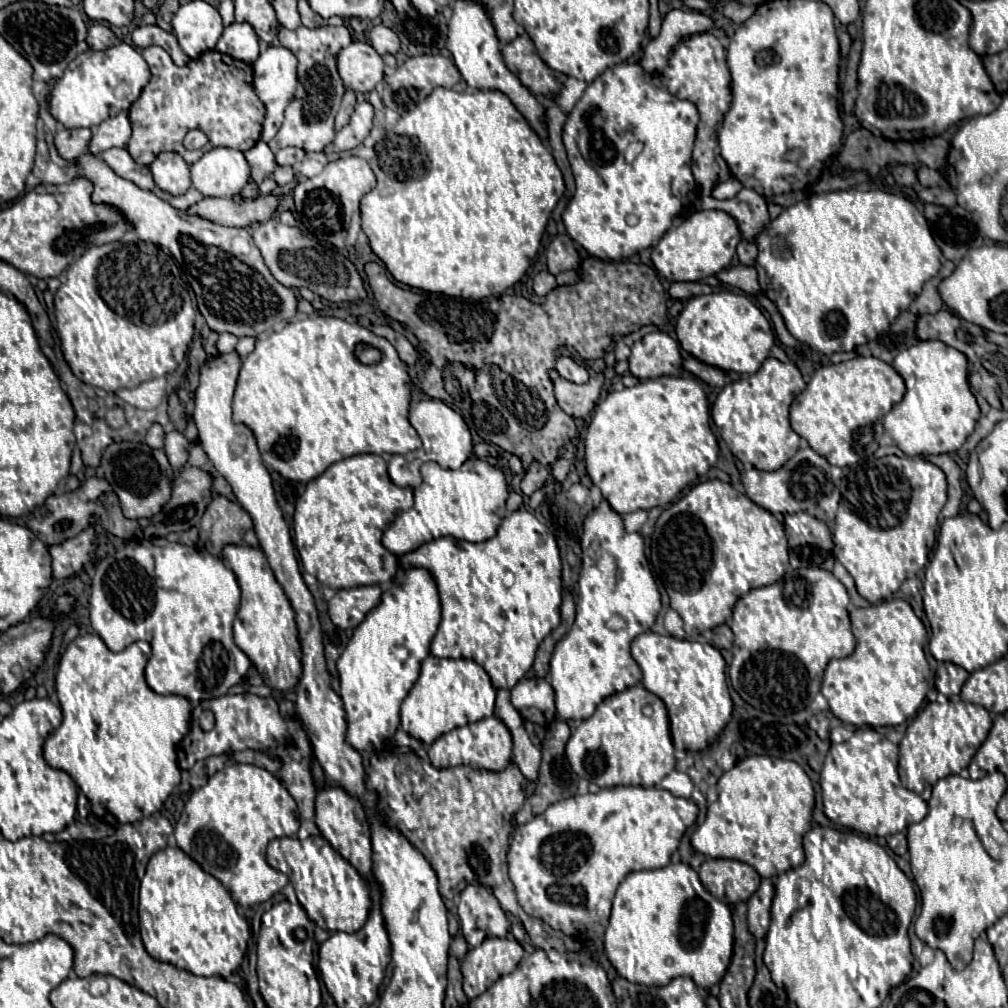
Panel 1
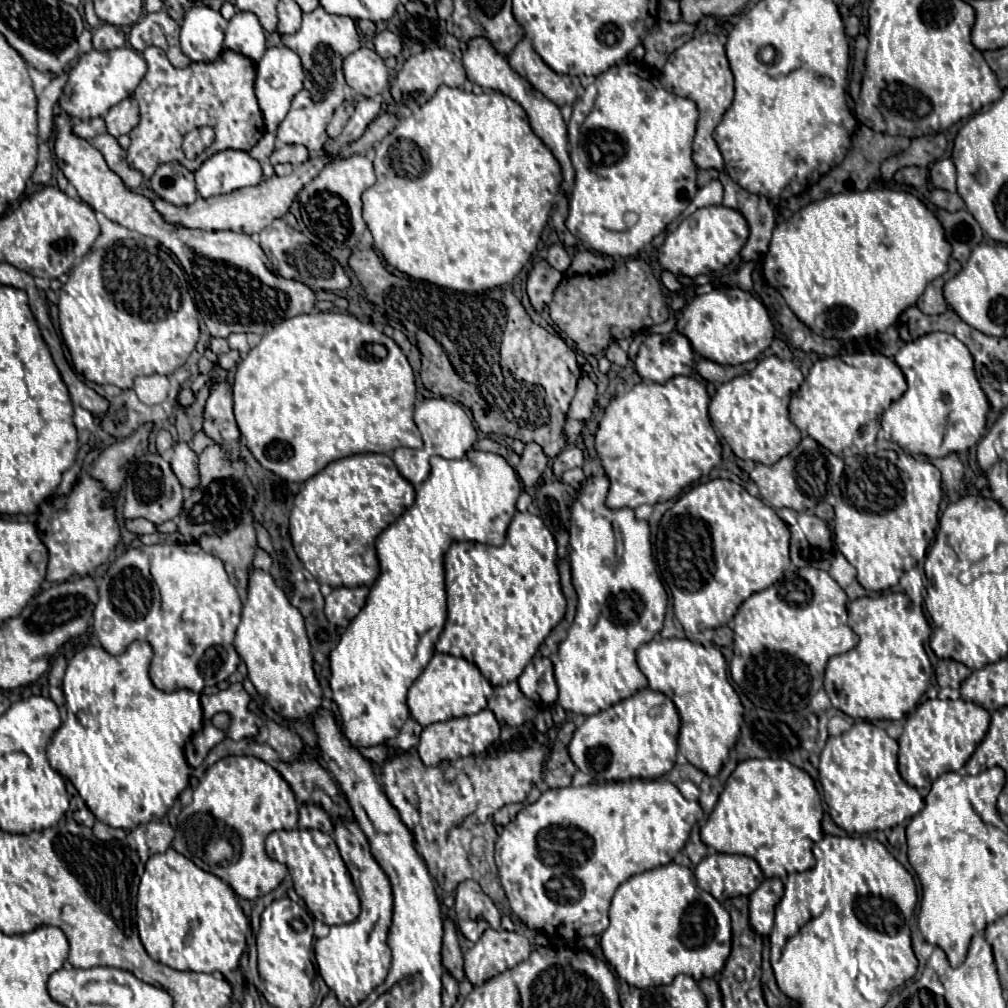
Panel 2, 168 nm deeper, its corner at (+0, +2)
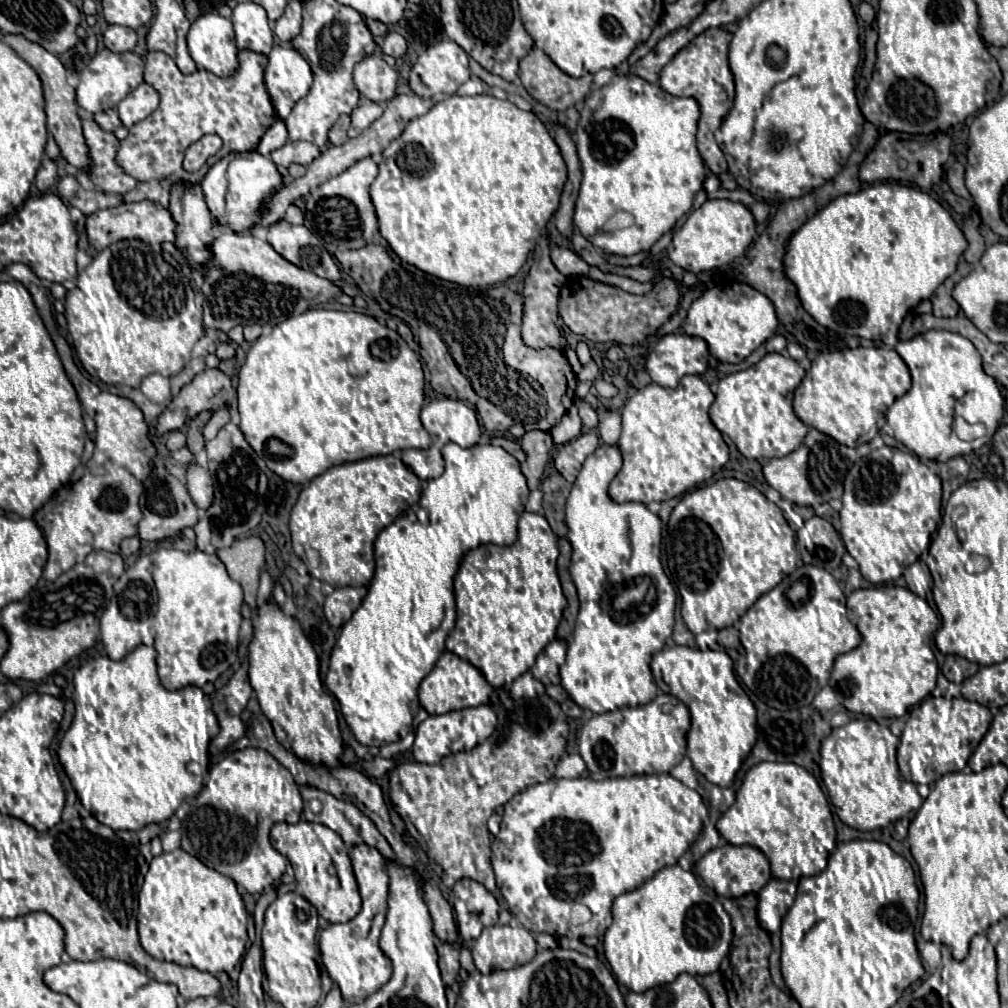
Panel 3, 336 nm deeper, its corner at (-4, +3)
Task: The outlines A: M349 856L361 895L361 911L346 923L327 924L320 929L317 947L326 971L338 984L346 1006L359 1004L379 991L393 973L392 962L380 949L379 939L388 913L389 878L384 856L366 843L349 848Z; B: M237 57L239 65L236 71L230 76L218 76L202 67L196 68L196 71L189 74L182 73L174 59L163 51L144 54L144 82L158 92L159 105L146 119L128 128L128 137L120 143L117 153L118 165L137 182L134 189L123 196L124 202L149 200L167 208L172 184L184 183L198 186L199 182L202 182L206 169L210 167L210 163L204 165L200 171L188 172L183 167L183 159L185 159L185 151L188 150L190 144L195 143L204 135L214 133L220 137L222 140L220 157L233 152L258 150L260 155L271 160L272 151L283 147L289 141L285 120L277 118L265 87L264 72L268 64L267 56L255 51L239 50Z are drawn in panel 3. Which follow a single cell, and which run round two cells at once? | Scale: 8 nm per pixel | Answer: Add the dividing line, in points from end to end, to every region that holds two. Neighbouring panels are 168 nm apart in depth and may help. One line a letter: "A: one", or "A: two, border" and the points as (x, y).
A: one
B: two, border (276, 117), (274, 122), (263, 133), (257, 149)

